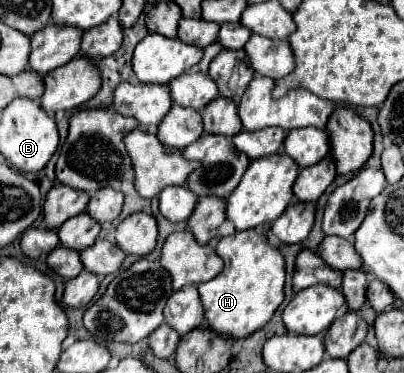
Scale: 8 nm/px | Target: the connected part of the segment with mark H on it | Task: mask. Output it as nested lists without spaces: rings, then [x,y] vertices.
[[[254,230],[234,232],[230,236],[218,238],[216,252],[224,260],[224,270],[210,282],[198,286],[206,310],[206,322],[218,334],[230,334],[232,338],[242,340],[254,334],[256,330],[264,328],[264,324],[270,322],[276,308],[284,302],[286,262],[280,250],[270,246],[268,238]]]

